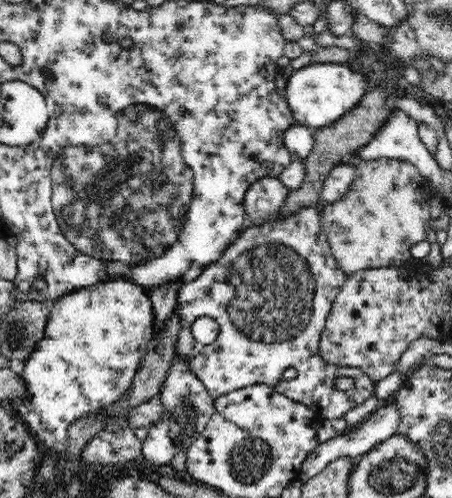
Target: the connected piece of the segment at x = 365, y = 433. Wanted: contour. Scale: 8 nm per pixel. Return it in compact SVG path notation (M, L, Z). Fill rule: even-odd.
M383 403L381 408L376 409L361 423L360 428L349 429L325 443L319 443L319 445L310 452L308 456L306 456L306 460L304 460L300 470L300 480L303 482L313 476L316 476L316 474L318 474L321 470L324 470L324 468L330 464L330 461L333 461L334 459L343 456L356 458L358 455L368 452L368 450L370 450L374 445L380 444L383 440L386 440L394 435L398 422L399 416L395 407L391 407L389 404Z

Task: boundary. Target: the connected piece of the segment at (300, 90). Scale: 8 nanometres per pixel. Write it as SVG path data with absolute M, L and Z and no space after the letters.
M310 63L286 78L286 87L282 92L293 111L296 124L319 129L349 114L370 90L368 86L364 75L352 71L346 63Z

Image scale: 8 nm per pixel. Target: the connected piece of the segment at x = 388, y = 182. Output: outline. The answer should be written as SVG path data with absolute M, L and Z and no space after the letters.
M375 157L374 160L360 160L355 164L354 178L346 194L340 200L317 207L317 215L320 216L323 230L326 231L331 252L339 269L348 276L360 270L401 266L411 258L412 245L427 240L428 231L433 225L430 218L432 194L416 194L416 184L420 180L418 171L411 162L401 159Z

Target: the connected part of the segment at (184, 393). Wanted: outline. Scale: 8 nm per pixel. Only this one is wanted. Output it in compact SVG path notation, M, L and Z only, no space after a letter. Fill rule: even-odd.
M180 353L173 358L157 398L162 403L163 413L148 426L148 435L141 444L144 460L153 464L154 468L168 466L180 450L187 450L198 440L199 434L214 414L215 402L207 392L205 384L191 371L188 357L181 356Z

